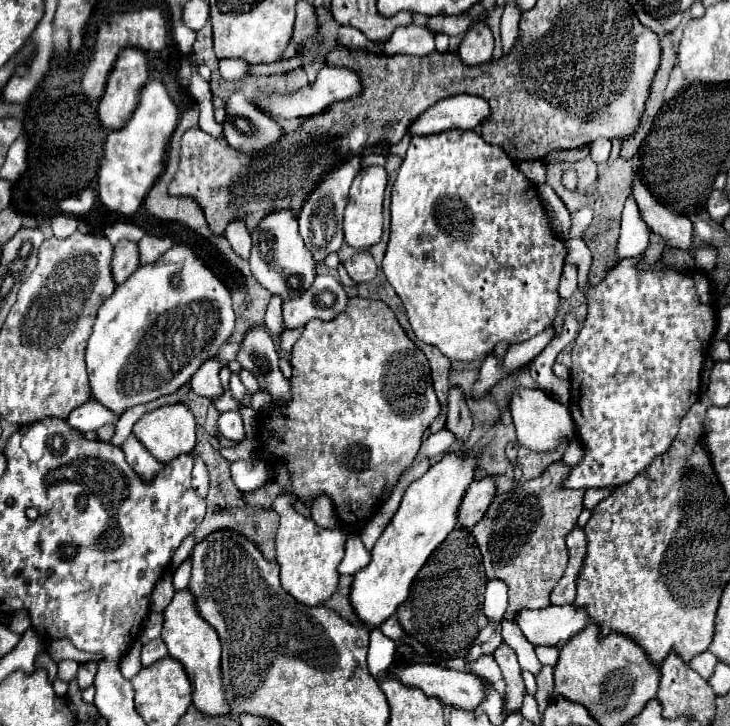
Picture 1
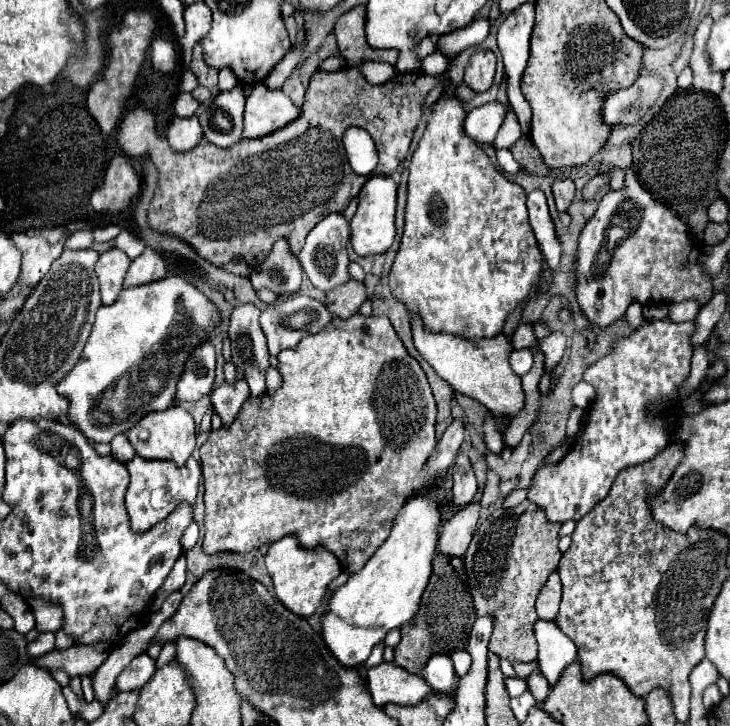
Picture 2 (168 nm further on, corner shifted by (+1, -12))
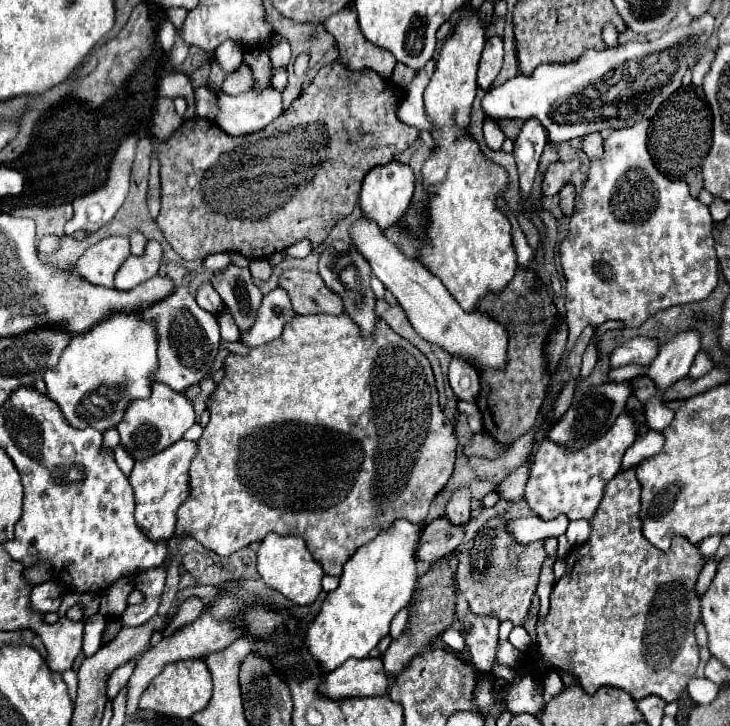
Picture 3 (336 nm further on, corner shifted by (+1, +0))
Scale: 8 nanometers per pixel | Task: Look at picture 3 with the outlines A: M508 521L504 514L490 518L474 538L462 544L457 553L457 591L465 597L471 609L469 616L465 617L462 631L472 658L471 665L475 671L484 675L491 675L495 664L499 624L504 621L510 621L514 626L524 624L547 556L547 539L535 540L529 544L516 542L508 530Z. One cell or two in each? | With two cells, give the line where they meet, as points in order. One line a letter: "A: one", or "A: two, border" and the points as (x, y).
A: two, border (471, 613), (473, 612), (477, 615), (494, 614), (500, 623)

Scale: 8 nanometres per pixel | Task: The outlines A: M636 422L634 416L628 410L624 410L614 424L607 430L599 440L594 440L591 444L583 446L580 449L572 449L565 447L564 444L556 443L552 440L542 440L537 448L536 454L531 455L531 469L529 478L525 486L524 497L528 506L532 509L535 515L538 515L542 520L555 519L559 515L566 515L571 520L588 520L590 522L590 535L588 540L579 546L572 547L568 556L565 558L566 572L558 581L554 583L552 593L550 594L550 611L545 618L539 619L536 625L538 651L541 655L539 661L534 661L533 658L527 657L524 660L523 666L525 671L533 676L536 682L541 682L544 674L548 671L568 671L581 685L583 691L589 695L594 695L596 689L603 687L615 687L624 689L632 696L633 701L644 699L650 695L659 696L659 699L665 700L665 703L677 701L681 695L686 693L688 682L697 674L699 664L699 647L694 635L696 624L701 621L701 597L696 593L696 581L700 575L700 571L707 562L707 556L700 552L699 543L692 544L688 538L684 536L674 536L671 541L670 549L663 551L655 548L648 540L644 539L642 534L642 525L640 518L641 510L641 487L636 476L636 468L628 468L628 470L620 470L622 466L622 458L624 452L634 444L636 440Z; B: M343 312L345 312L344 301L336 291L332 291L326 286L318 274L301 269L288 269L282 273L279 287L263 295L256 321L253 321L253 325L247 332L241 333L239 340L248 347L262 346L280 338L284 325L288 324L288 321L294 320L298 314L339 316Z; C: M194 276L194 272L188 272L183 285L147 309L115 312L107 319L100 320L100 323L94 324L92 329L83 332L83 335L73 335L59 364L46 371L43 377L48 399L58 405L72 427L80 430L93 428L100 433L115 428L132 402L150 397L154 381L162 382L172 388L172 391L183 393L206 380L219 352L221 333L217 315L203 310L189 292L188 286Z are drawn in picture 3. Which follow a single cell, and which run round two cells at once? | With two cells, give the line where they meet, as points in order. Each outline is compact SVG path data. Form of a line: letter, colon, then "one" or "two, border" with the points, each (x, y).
A: two, border (619, 471), (602, 488), (602, 497), (598, 502), (598, 506), (594, 514), (587, 519)
B: two, border (278, 287), (281, 287), (289, 296), (293, 309), (297, 314)
C: two, border (145, 309), (143, 315), (155, 322), (158, 338), (158, 365), (152, 373), (154, 380)

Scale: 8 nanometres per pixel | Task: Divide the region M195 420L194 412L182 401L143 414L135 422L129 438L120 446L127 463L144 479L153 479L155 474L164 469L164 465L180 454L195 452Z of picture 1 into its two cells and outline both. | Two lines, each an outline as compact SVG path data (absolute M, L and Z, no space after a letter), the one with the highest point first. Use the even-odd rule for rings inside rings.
M182 401L167 406L161 406L156 410L147 412L135 422L132 433L142 446L152 453L156 460L167 465L180 454L195 452L196 447L196 417L194 412Z
M133 433L120 447L129 466L144 479L153 479L155 474L164 469L164 465L159 463L145 446L142 446L140 440Z

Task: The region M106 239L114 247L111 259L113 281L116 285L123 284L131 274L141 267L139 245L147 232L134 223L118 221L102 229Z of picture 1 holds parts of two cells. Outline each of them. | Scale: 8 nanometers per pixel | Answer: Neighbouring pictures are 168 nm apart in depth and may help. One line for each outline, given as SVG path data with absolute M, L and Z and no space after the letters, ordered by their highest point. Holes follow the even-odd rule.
M127 221L114 222L114 224L108 225L105 229L102 229L102 231L113 247L120 243L120 240L139 242L141 238L147 234L146 230Z
M120 240L120 243L114 246L111 270L116 285L123 284L141 265L138 242Z

